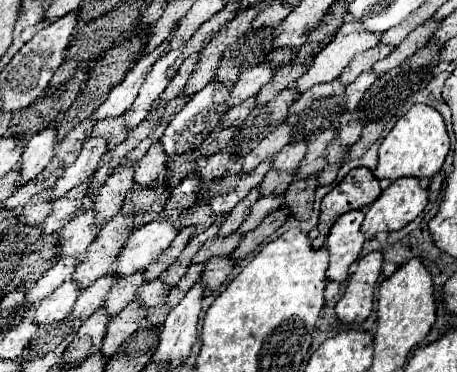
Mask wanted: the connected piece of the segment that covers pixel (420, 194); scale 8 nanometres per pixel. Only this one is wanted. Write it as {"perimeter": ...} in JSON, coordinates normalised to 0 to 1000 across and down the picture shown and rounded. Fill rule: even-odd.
{"perimeter":[[[871,478],[867,489],[853,495],[853,505],[845,505],[832,522],[832,532],[823,543],[814,543],[801,559],[801,586],[796,586],[796,602],[792,602],[792,624],[805,640],[818,640],[827,624],[875,618],[888,602],[897,602],[932,559],[932,548],[937,548],[937,516],[915,500],[910,478]]]}

